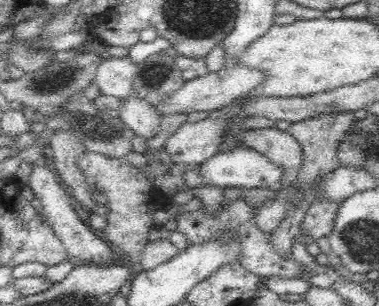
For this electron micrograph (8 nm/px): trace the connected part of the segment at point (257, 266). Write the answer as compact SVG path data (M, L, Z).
M235 200L220 214L220 217L210 217L205 210L196 210L192 214L177 214L173 217L176 222L175 230L186 237L186 242L192 245L203 245L208 241L220 241L225 243L234 237L238 238L238 256L233 262L240 263L248 272L264 277L296 278L300 272L304 272L304 265L300 265L294 259L283 258L269 243L269 234L260 230L253 219L253 210L246 202Z

